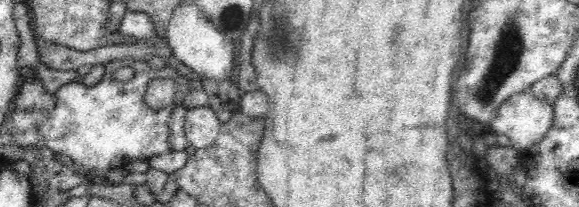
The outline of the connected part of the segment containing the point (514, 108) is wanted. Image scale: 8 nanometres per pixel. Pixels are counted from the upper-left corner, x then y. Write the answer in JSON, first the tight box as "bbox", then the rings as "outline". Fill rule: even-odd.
{"bbox":[489,90,554,152],"outline":[[[532,90],[525,91],[513,95],[510,99],[506,99],[500,109],[496,119],[489,126],[494,130],[494,135],[505,135],[510,138],[512,147],[520,149],[520,152],[536,146],[548,134],[548,131],[553,127],[554,105],[546,102],[546,100],[538,99]]]}

